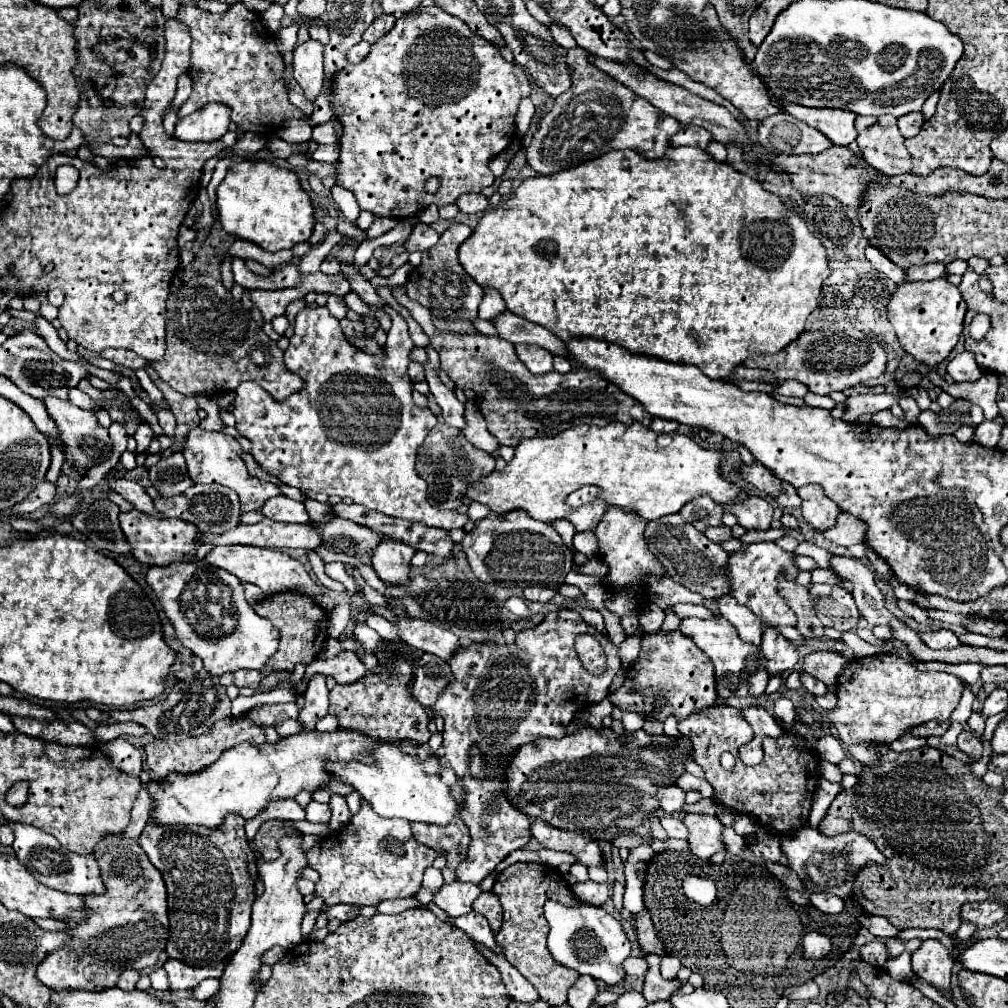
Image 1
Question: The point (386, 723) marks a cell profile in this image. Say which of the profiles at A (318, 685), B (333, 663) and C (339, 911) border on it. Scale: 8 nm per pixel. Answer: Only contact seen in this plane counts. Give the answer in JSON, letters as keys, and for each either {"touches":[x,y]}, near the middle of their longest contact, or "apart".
{"A":{"touches":[328,701]},"B":{"touches":[353,681]},"C":"apart"}

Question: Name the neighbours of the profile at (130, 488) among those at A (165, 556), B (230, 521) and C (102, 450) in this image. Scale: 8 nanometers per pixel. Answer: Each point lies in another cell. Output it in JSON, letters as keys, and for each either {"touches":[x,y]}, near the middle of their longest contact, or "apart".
{"A":{"touches":[146,512]},"B":{"touches":[156,509]},"C":"apart"}

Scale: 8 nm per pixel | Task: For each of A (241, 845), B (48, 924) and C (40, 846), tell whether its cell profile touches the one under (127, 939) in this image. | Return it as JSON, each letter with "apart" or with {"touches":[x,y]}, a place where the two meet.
{"A":{"touches":[165,888]},"B":{"touches":[64,923]},"C":{"touches":[100,879]}}

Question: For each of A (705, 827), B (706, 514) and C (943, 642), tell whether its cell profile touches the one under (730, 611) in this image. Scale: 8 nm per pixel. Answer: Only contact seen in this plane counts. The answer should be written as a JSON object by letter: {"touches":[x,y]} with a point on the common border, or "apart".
{"A":"apart","B":"apart","C":"apart"}

